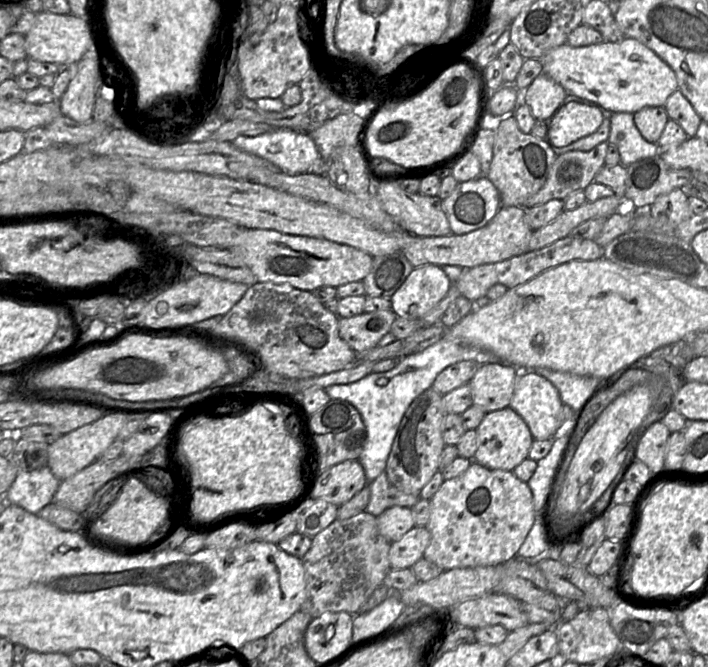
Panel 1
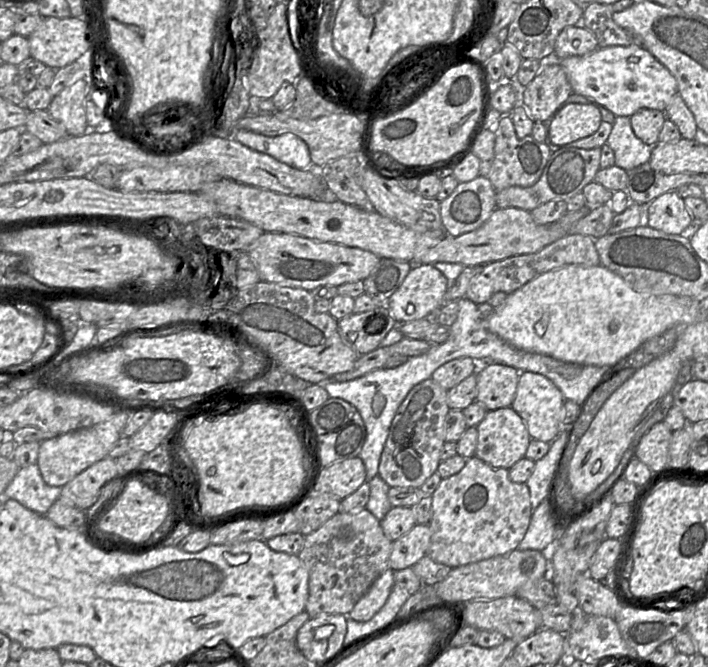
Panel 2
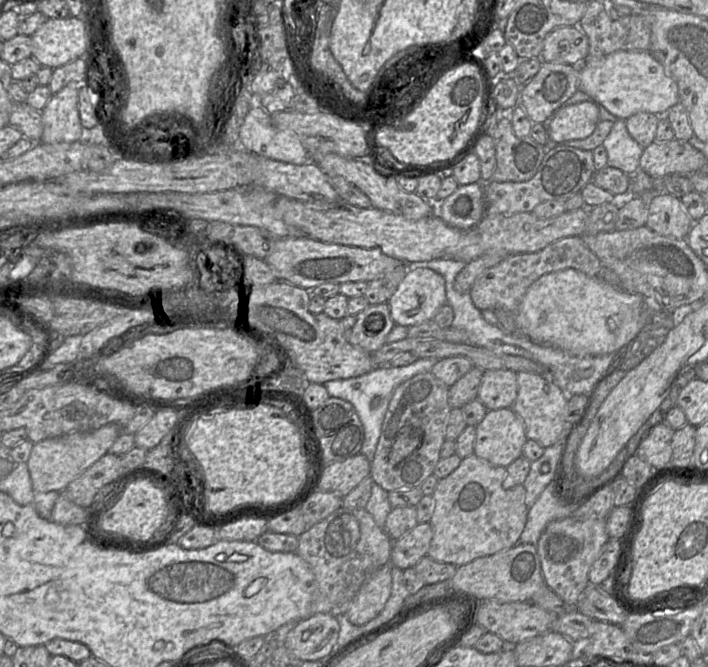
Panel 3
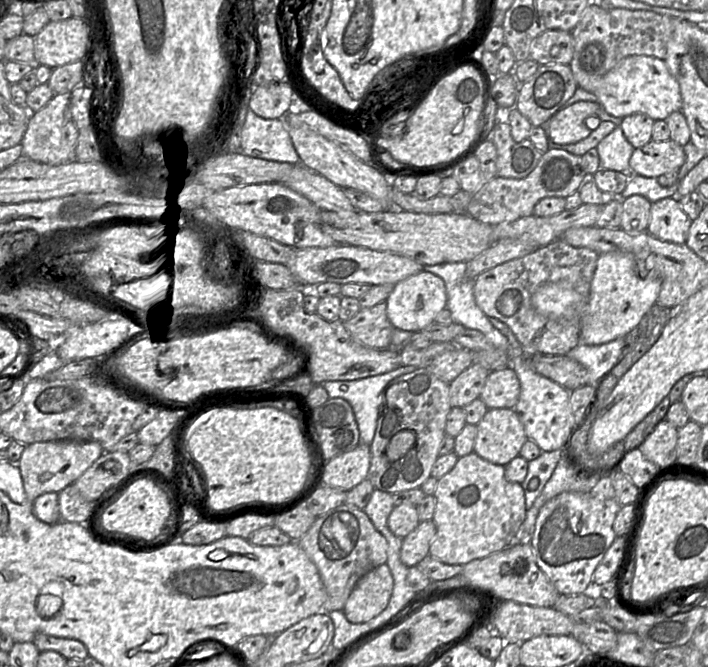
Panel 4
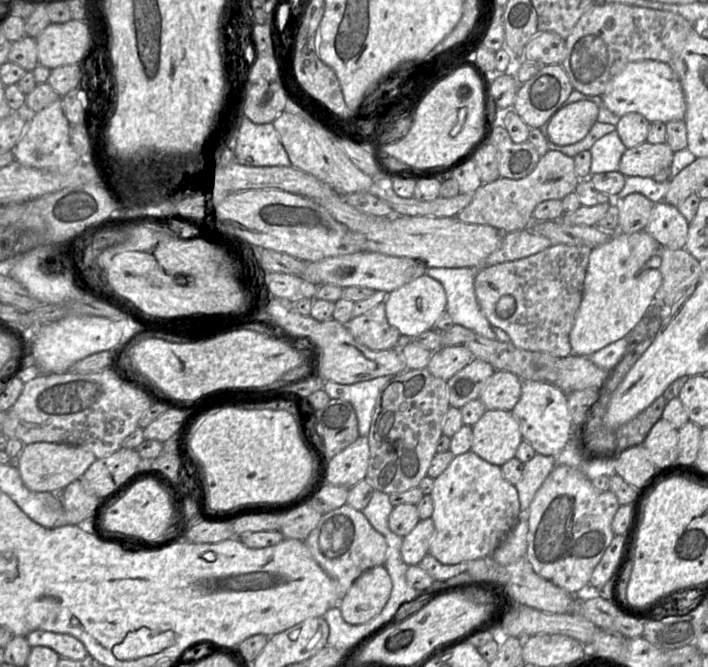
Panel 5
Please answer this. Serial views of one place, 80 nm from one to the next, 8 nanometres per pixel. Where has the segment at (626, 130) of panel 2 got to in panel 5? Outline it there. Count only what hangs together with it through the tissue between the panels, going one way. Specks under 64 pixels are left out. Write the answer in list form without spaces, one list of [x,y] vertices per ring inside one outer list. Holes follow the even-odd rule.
[[[616,130],[598,139],[589,149],[590,174],[618,171],[621,157],[626,149]]]

